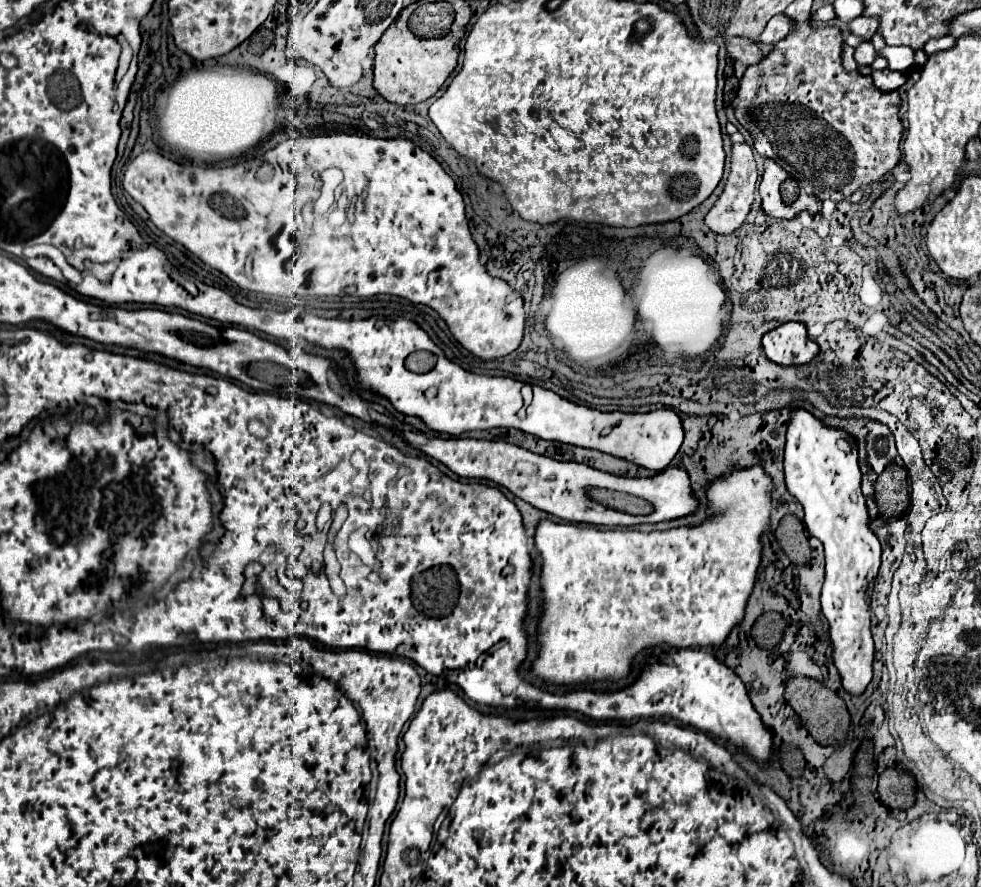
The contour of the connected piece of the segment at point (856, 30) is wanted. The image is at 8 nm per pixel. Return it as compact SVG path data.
M859 16L859 18L851 20L847 26L849 26L851 34L871 38L871 36L879 30L879 18L873 18L873 16Z

